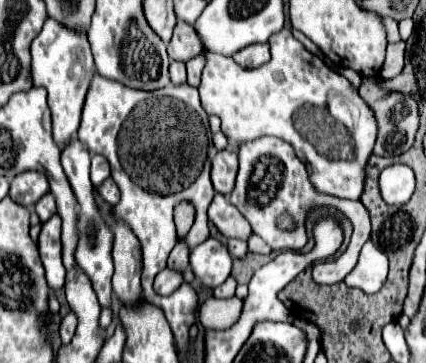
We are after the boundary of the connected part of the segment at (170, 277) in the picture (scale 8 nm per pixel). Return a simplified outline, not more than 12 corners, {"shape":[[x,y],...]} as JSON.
{"shape":[[173,269],[157,273],[153,289],[159,295],[171,295],[183,275]]}

